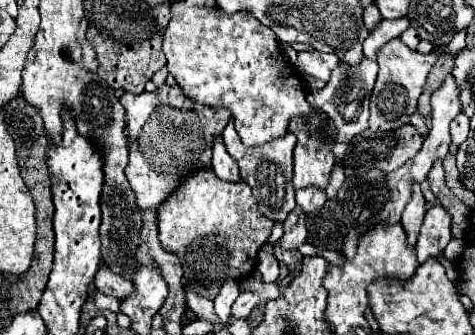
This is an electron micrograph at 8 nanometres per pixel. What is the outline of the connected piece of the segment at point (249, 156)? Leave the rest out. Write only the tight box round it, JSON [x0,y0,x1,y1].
[222,119,296,221]

